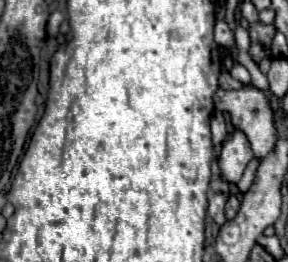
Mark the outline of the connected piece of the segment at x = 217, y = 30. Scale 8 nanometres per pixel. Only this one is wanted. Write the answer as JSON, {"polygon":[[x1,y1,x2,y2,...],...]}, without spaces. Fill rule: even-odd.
{"polygon":[[216,20,216,24,214,24,214,40,216,40,216,44,222,44,222,46,232,48,232,56,236,58,234,34,230,32,230,28,226,26,226,22,224,22,224,20]]}

